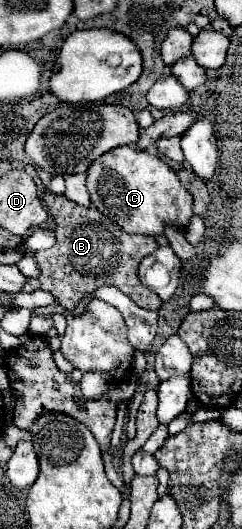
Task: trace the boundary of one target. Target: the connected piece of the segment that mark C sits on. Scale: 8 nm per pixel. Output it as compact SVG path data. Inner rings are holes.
M115 147L115 151L107 151L107 155L101 155L89 167L87 189L93 205L127 233L157 237L163 235L167 225L183 231L193 217L193 199L189 191L181 185L175 171L149 151L135 151L133 147Z

